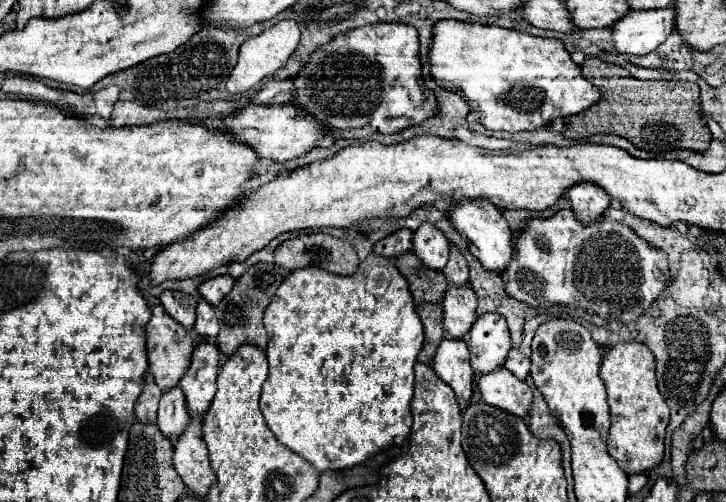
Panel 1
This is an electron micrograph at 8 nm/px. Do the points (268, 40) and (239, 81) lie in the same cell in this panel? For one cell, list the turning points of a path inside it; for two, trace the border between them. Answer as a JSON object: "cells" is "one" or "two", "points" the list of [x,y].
{"cells":"one","points":[[252,63]]}

